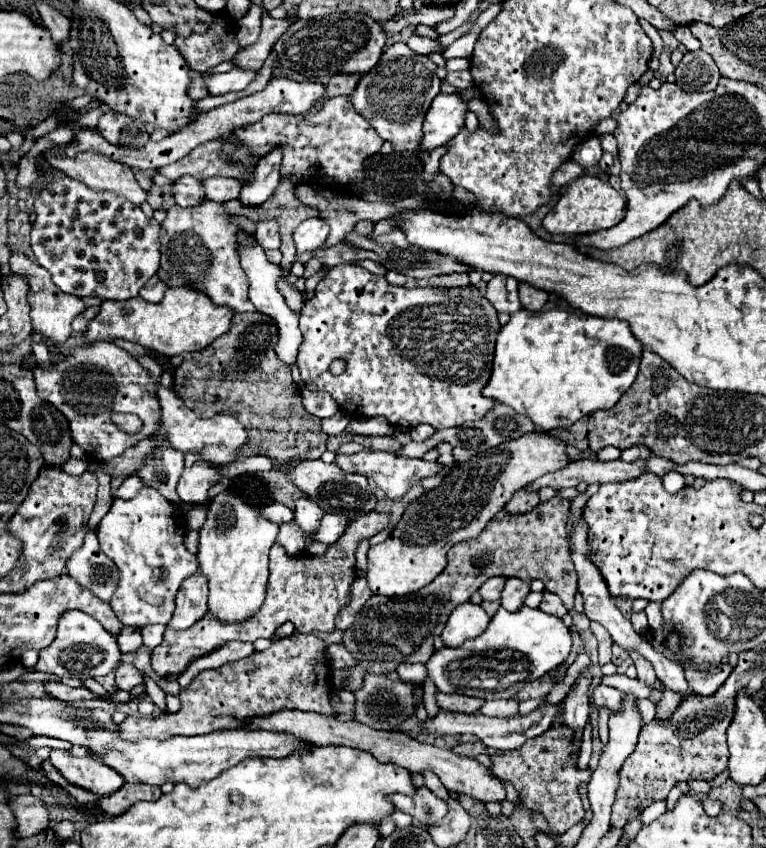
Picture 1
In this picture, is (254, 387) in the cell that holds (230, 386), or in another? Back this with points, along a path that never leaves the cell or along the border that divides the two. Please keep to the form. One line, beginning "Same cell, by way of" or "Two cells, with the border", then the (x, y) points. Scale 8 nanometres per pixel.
Same cell, by way of (242, 387)

